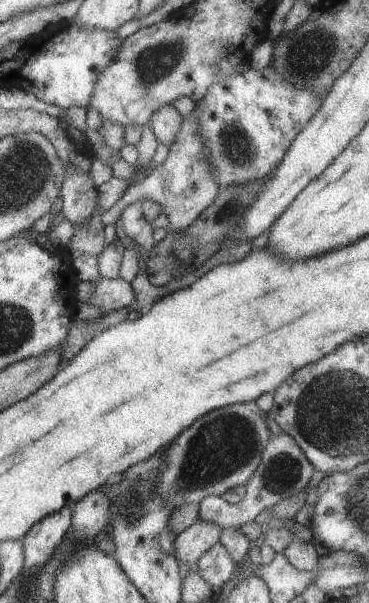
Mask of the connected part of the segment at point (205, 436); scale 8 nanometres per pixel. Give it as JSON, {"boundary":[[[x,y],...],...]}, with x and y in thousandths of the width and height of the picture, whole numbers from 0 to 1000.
{"boundary":[[[688,665],[602,675],[547,688],[434,748],[436,766],[431,778],[420,781],[420,799],[409,804],[415,818],[469,846],[499,836],[534,837],[558,823],[599,824],[610,814],[631,808],[661,808],[699,774],[710,750],[737,721],[726,713],[721,693],[724,687],[705,680]]]}

